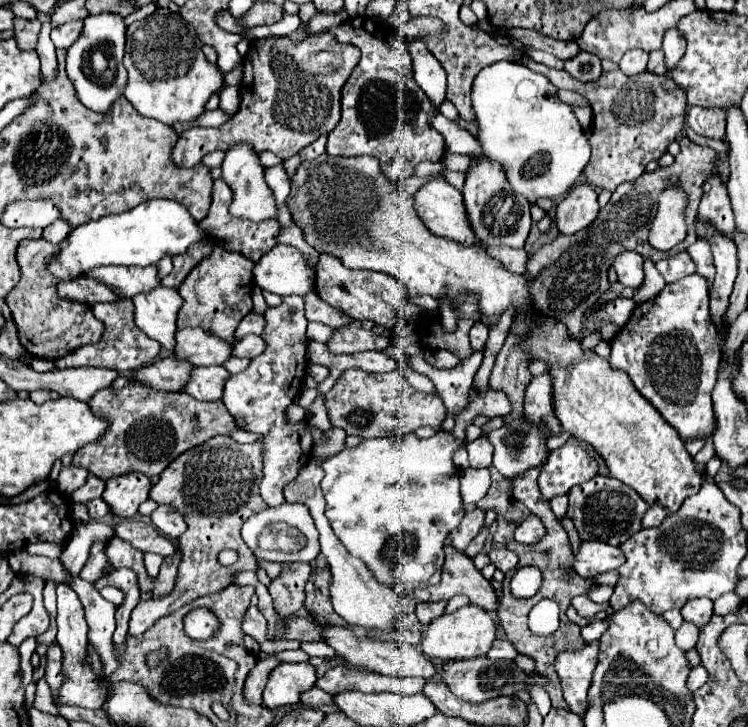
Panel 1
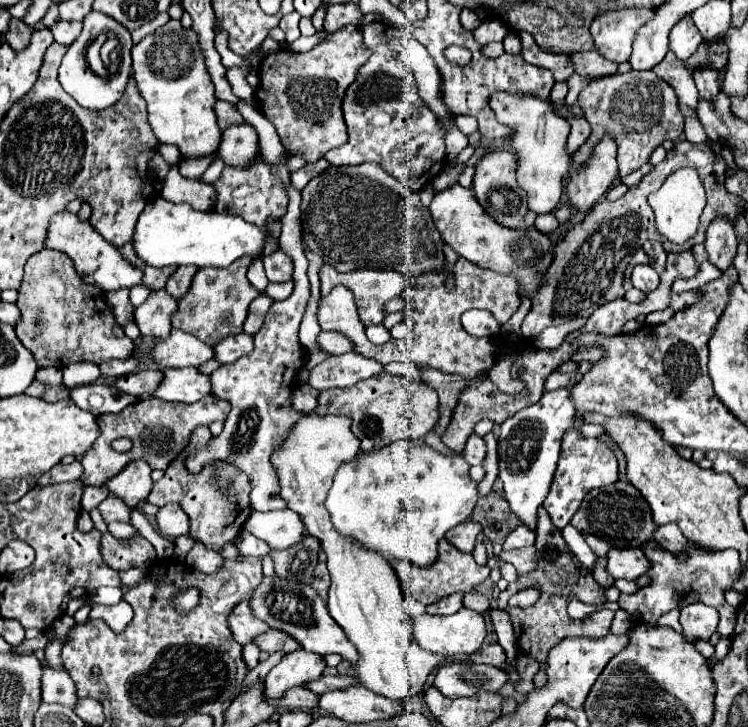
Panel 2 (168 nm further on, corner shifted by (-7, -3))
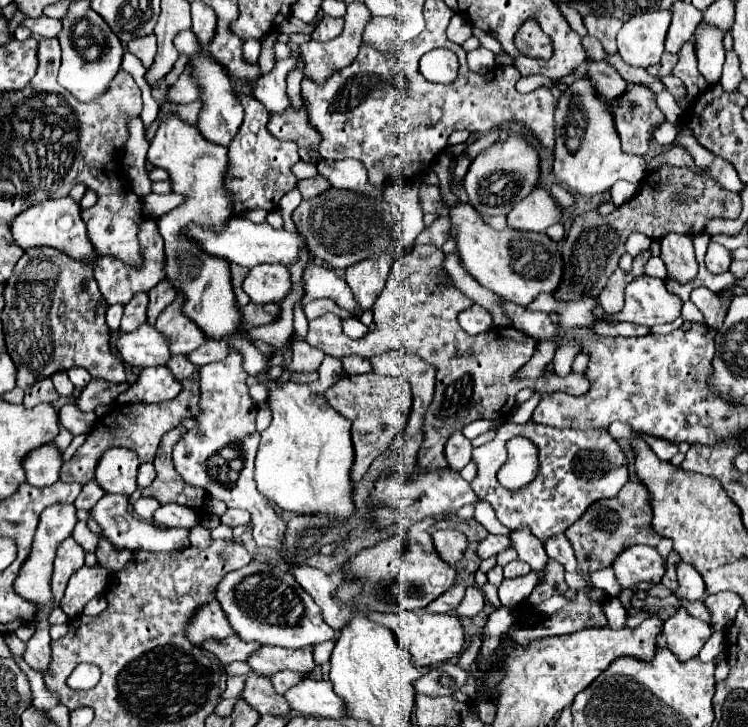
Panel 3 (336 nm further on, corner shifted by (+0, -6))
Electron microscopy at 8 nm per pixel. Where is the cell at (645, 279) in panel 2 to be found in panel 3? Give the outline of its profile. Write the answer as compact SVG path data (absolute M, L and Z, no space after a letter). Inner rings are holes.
M640 275L628 283L626 305L616 319L654 327L658 323L674 321L680 315L680 309L682 301L666 291L662 279Z

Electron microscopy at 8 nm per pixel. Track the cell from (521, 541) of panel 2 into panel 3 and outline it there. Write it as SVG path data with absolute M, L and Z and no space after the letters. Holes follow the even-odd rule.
M488 535L486 539L480 541L476 553L478 553L480 559L488 559L488 557L492 557L492 555L498 555L498 553L510 549L510 547L512 547L512 541L510 541L508 537L502 537L502 535Z

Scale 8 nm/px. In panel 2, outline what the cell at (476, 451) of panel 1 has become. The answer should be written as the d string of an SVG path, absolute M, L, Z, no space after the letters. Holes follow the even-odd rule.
M471 434L469 440L467 440L467 444L465 444L463 458L465 458L467 464L471 464L471 466L481 464L483 458L485 458L485 442L483 442L483 438L479 438L477 434Z

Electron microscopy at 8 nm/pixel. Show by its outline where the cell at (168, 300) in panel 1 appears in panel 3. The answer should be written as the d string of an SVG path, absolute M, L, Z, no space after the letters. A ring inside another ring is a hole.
M148 293L134 295L134 299L124 307L124 317L120 323L120 331L136 331L140 325L146 323L146 311L148 311Z

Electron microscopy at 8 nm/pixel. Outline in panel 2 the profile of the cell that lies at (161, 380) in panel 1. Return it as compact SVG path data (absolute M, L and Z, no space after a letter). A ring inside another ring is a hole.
M145 370L145 372L131 372L127 376L121 376L113 382L113 386L123 392L123 394L133 394L139 396L143 392L151 392L153 388L157 388L157 384L161 382L161 372L159 370Z

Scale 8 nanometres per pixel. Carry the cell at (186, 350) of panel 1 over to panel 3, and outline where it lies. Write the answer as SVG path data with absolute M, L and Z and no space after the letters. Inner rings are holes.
M142 325L138 331L120 335L116 339L116 349L126 363L142 369L166 365L172 359L166 335L160 333L154 325Z

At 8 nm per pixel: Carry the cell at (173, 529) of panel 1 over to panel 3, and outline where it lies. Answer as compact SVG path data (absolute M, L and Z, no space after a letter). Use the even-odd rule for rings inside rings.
M160 505L154 511L154 523L160 527L182 527L182 529L192 529L194 525L198 525L198 513L190 511L190 507L182 507L182 505Z

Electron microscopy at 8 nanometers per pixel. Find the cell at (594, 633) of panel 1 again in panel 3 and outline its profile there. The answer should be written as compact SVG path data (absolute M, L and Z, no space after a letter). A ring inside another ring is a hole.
M608 599L602 605L602 611L608 619L608 627L610 629L622 629L626 627L626 609L622 607L622 603L618 599Z

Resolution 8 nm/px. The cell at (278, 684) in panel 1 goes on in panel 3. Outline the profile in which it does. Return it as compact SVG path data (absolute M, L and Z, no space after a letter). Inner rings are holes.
M260 647L258 655L252 655L248 663L262 677L272 677L274 673L284 669L306 675L314 669L314 655L312 655L312 647L306 647L306 649Z

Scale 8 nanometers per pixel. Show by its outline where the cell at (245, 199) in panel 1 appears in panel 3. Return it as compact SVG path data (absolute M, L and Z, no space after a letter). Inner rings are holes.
M194 55L192 57L192 65L194 65L194 77L198 79L198 85L202 87L202 101L204 107L200 111L200 119L198 119L198 129L202 131L202 135L218 145L230 145L232 139L236 137L240 125L242 125L242 115L244 109L238 103L238 99L232 93L232 85L228 81L228 77L224 75L222 67L218 63L214 63L208 55Z

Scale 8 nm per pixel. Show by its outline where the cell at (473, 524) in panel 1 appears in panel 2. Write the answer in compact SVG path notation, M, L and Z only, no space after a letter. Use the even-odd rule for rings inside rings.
M465 520L461 522L457 528L451 528L445 538L461 552L473 552L475 542L477 542L477 534L481 532L481 524L473 522L473 520Z

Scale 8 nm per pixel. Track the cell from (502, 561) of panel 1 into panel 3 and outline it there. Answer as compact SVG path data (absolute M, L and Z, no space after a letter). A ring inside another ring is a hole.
M520 559L510 561L510 563L504 567L504 577L506 577L506 579L508 579L508 577L520 577L520 575L526 575L526 573L530 573L530 565L524 563L524 561L520 561Z

